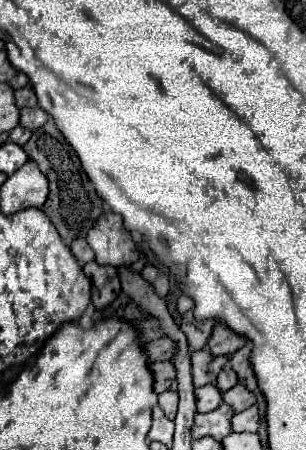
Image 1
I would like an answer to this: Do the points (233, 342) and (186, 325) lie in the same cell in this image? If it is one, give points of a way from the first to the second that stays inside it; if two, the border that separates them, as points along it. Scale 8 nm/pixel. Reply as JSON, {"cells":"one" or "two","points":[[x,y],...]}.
{"cells":"two","points":[[205,348],[207,342],[209,341],[209,338],[211,337],[212,329],[214,328],[214,325],[217,322]]}

